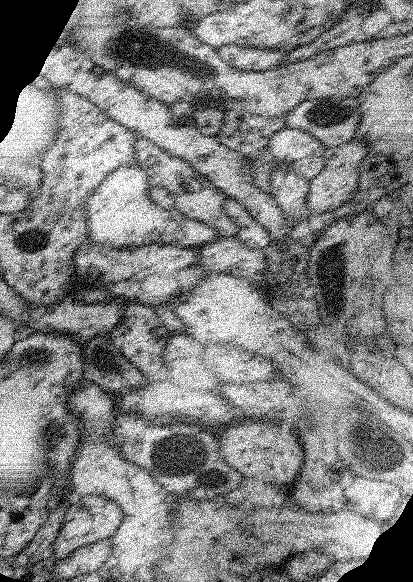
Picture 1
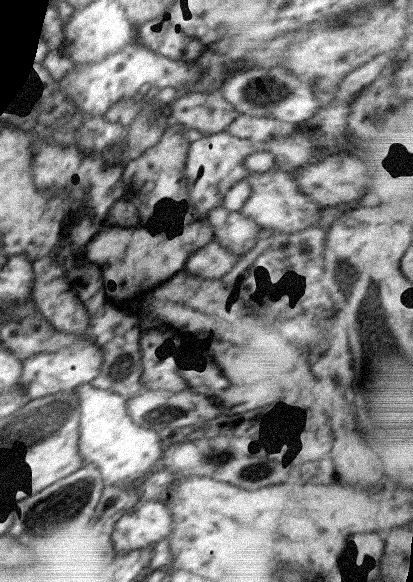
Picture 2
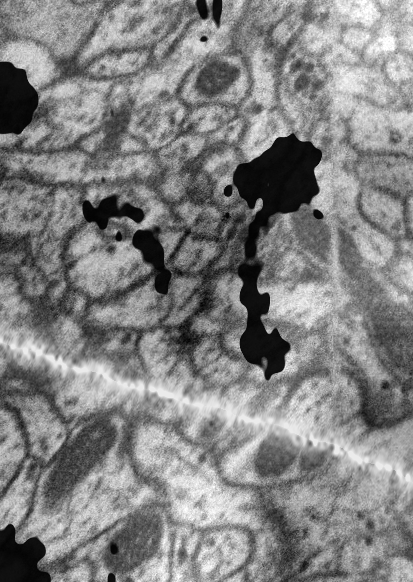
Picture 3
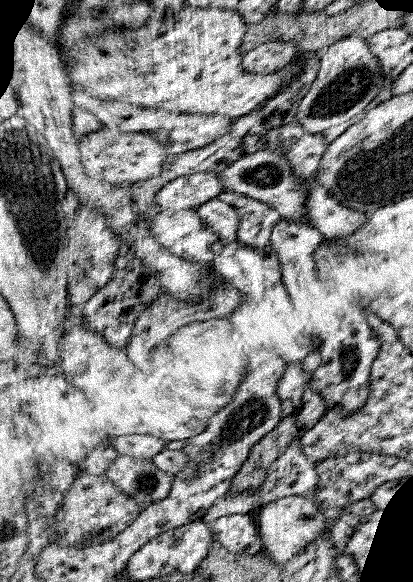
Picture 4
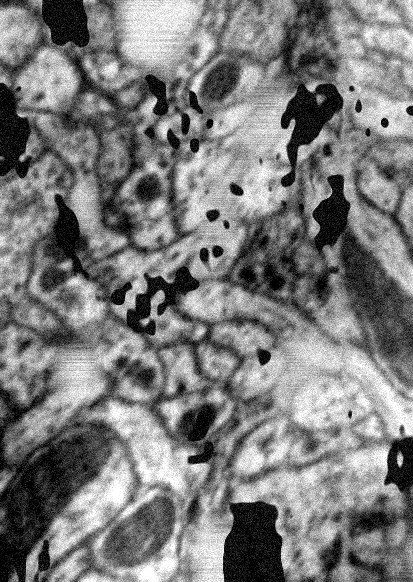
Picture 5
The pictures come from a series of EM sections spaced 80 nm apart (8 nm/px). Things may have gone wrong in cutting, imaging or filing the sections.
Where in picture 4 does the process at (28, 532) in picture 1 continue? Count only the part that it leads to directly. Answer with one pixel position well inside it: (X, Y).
(348, 79)

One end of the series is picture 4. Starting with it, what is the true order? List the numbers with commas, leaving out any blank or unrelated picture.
4, 5, 2, 3, 1

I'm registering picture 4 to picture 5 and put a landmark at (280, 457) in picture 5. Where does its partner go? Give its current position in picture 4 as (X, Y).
(185, 124)

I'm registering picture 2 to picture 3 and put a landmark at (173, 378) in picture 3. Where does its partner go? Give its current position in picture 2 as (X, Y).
(164, 370)

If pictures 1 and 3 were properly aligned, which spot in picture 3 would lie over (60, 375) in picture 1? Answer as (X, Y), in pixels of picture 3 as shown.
(125, 440)

